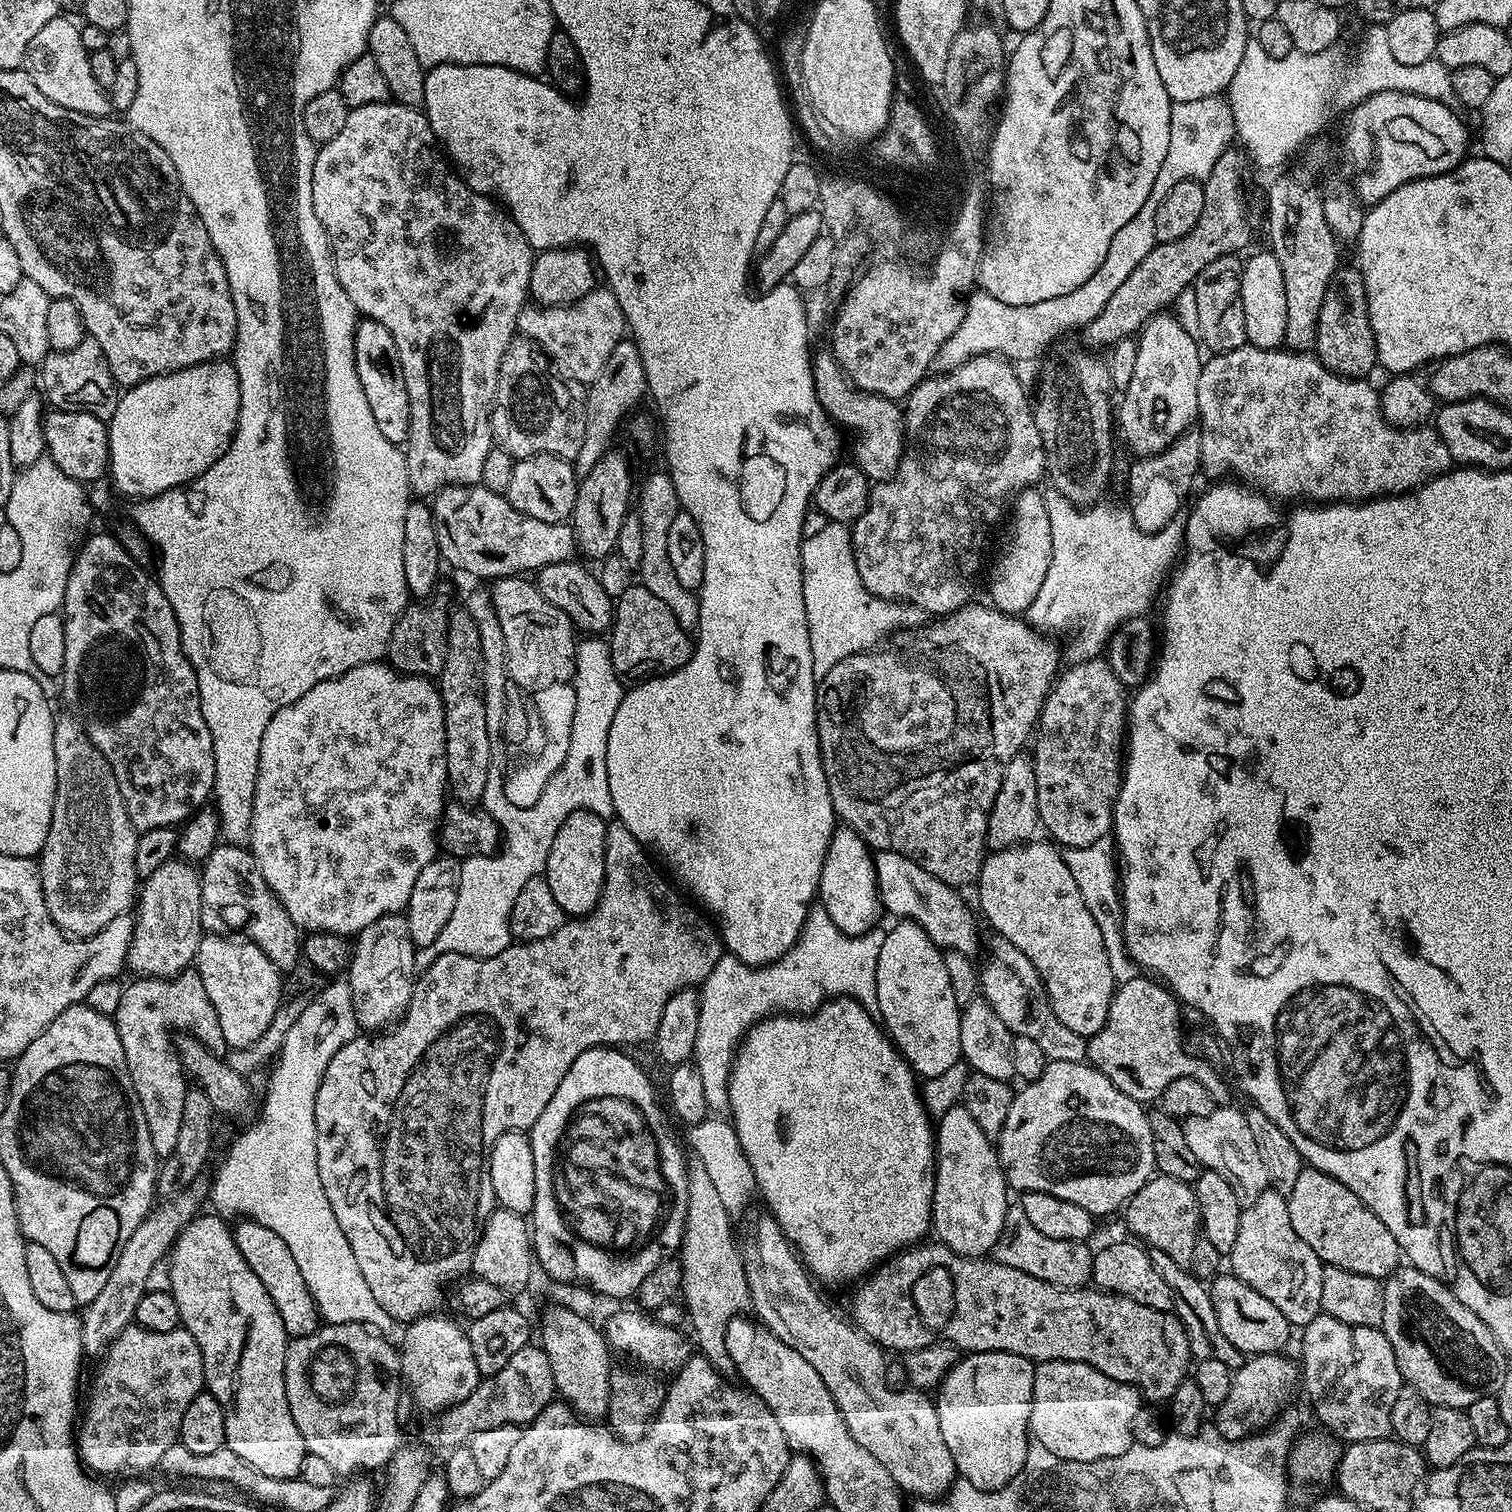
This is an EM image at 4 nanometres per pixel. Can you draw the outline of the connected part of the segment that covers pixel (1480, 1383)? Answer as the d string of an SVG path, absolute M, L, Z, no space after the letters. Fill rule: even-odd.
M1401 1266L1383 1281L1384 1322L1382 1330L1394 1350L1398 1370L1404 1375L1407 1387L1418 1390L1426 1402L1437 1408L1467 1410L1478 1398L1493 1395L1500 1390L1504 1373L1509 1371L1510 1360L1498 1346L1494 1334L1440 1280L1411 1266Z

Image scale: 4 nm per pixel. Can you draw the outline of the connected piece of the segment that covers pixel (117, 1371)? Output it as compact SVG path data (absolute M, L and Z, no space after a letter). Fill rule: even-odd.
M133 1322L128 1325L126 1330L122 1330L122 1334L118 1334L118 1338L114 1338L114 1342L108 1347L99 1364L100 1369L96 1372L96 1381L92 1384L92 1398L88 1402L88 1417L85 1420L83 1417L78 1428L78 1455L83 1467L89 1473L105 1472L108 1476L120 1476L123 1472L132 1472L128 1474L148 1474L144 1472L150 1471L151 1468L155 1469L160 1463L162 1454L166 1454L166 1450L170 1450L170 1446L174 1446L179 1441L180 1427L182 1426L182 1418L186 1414L186 1406L190 1406L190 1402L194 1402L197 1394L205 1391L202 1350L198 1346L198 1342L194 1342L192 1335L183 1326L169 1332L155 1332L154 1330L146 1330Z

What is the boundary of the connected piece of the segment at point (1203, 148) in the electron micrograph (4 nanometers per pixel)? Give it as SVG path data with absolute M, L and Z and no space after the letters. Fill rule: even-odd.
M1223 95L1173 103L1170 114L1170 147L1158 177L1154 180L1154 187L1138 214L1115 234L1106 258L1098 270L1078 286L1077 290L1043 302L1030 303L1029 306L1010 306L1009 303L1001 302L983 290L973 291L967 297L961 325L935 355L933 371L938 374L949 372L964 365L972 357L994 353L1014 362L1026 362L1038 357L1041 359L1065 337L1062 335L1066 332L1076 327L1078 330L1083 329L1105 309L1107 302L1110 302L1113 294L1126 282L1138 263L1156 247L1155 213L1163 199L1170 194L1170 190L1178 186L1179 182L1203 181L1235 138L1233 111Z

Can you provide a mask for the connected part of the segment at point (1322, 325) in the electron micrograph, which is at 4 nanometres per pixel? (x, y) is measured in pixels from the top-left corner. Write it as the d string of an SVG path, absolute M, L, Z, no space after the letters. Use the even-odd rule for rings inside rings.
M1341 266L1332 276L1318 314L1318 334L1314 349L1316 359L1322 362L1334 374L1349 378L1364 378L1368 371L1377 367L1376 335L1370 326L1368 317L1368 299L1366 286L1359 267Z

